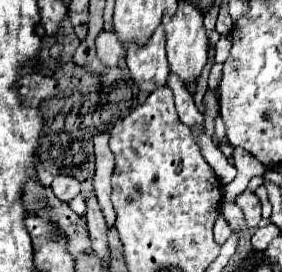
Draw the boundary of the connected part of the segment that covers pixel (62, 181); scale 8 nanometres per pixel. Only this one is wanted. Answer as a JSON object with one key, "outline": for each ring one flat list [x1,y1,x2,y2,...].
{"outline":[[59,175,53,179,51,183,55,195,61,199,61,201,71,201,77,193,79,193,79,181,75,177,69,177,69,175]]}

